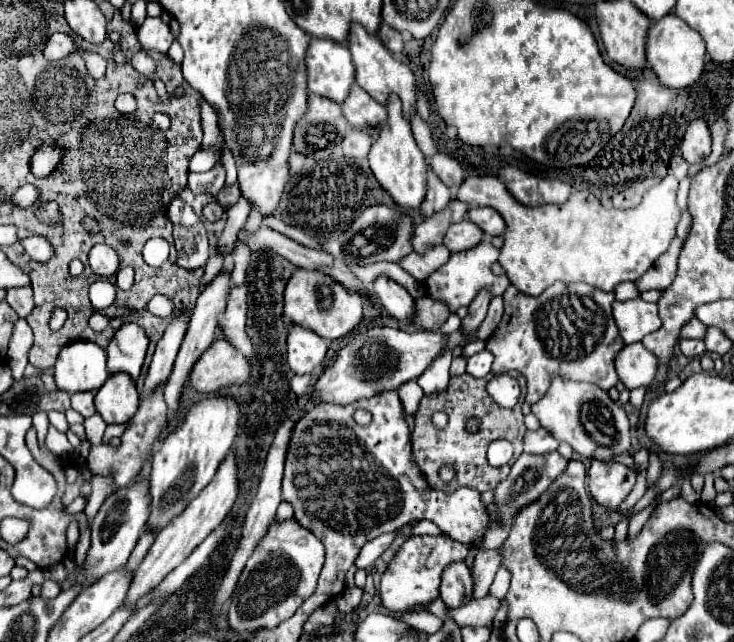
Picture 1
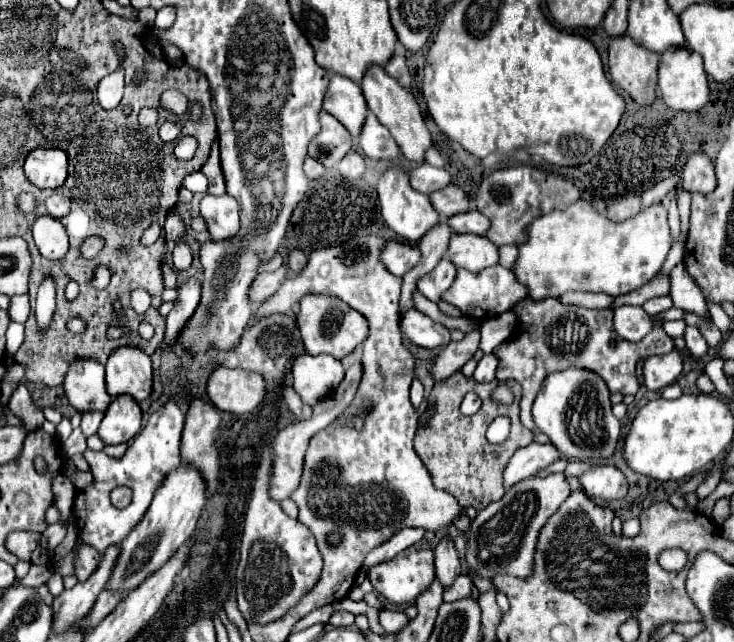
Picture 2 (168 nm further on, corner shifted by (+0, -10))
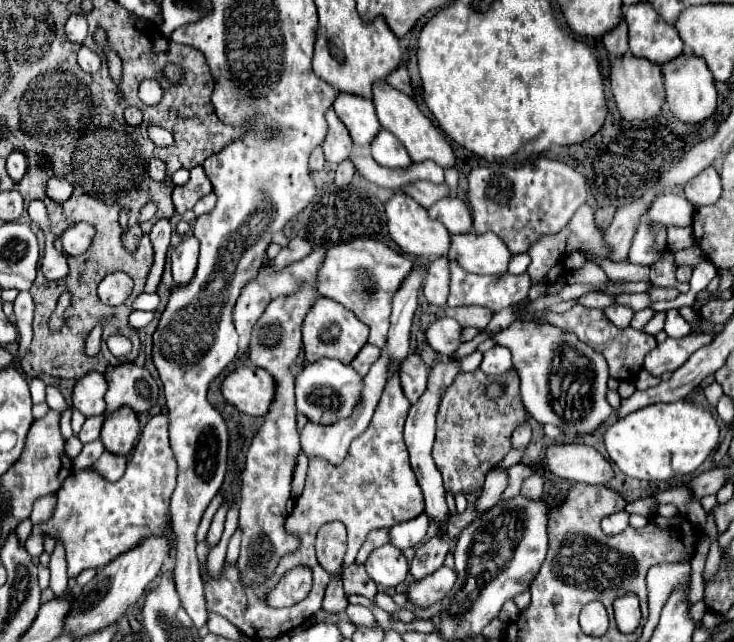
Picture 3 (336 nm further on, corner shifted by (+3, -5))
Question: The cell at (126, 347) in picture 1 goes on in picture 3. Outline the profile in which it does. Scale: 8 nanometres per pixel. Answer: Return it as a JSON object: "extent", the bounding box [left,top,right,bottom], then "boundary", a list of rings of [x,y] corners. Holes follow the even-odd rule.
{"extent":[105,363,159,415],"boundary":[[[125,363],[105,371],[109,383],[107,389],[107,413],[119,407],[131,407],[137,415],[151,411],[159,401],[159,387],[151,373],[135,363]]]}

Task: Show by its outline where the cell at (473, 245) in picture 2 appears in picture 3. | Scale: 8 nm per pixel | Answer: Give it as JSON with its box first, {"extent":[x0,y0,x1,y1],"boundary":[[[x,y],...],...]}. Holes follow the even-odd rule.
{"extent":[449,233,511,275],"boundary":[[[463,233],[451,237],[449,259],[455,259],[469,273],[497,275],[507,273],[511,251],[507,251],[503,239],[493,233]]]}

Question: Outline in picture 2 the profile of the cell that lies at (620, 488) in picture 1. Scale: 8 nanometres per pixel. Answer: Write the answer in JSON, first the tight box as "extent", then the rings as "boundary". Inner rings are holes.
{"extent":[580,466,628,502],"boundary":[[[594,466],[580,476],[580,482],[590,498],[612,502],[628,494],[628,480],[616,466]]]}

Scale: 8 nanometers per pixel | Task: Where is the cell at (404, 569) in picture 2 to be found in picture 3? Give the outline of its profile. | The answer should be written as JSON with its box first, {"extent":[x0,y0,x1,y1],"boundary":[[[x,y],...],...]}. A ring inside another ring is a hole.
{"extent":[365,545,409,587],"boundary":[[[383,545],[369,555],[365,569],[377,585],[397,587],[399,583],[405,581],[409,565],[407,565],[407,559],[401,553],[401,549],[397,549],[393,545]]]}

